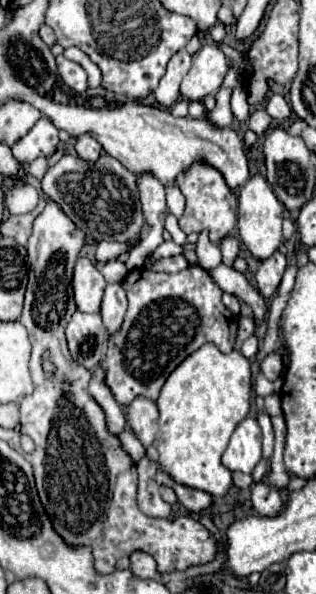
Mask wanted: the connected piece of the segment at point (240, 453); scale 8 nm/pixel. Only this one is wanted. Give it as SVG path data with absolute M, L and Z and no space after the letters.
M245 418L235 428L221 460L223 466L231 472L253 472L253 468L261 460L261 428L255 418Z

